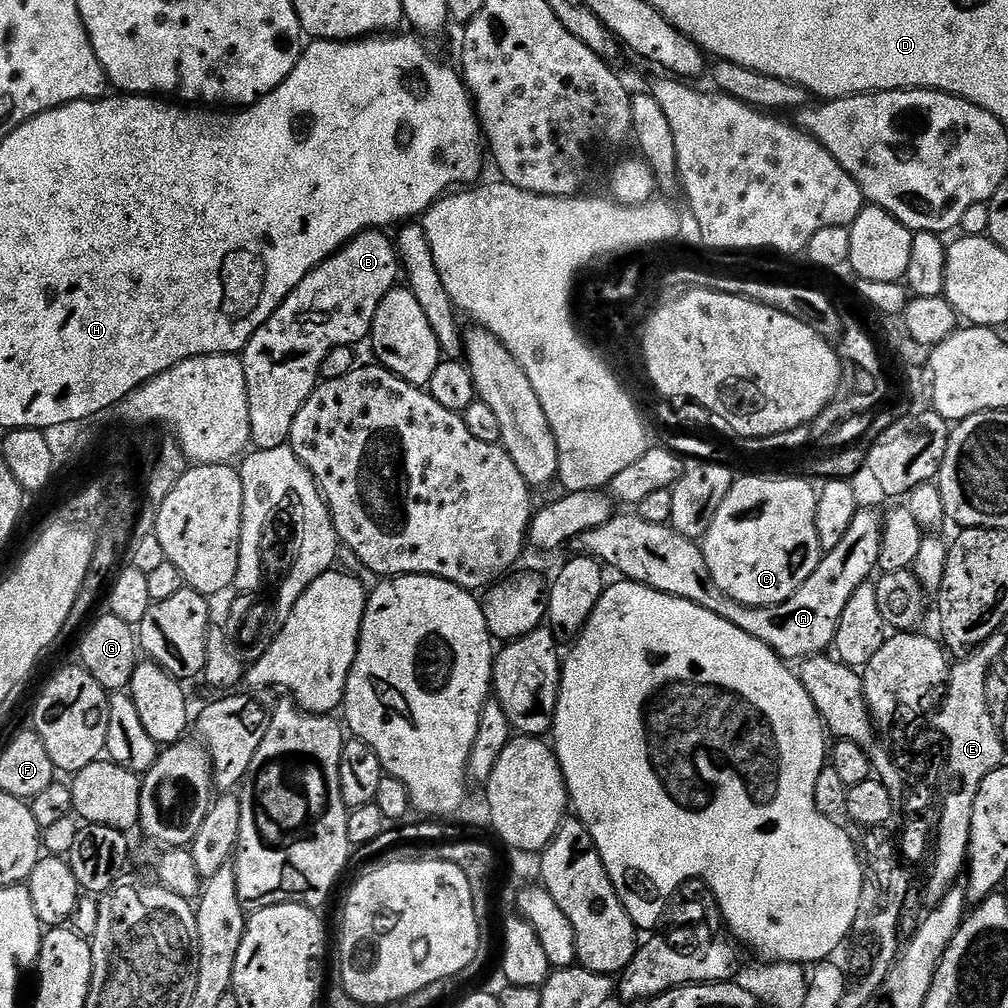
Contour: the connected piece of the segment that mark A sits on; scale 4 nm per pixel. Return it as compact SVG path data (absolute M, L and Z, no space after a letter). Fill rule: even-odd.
M857 511L842 542L821 555L814 574L810 574L786 602L765 608L751 608L718 590L710 566L706 566L704 549L697 541L678 534L668 524L646 522L639 514L613 516L606 526L598 526L579 536L574 548L577 553L587 553L609 569L617 568L623 579L694 602L702 606L702 610L726 618L726 622L738 626L738 630L746 630L750 638L758 638L758 642L770 646L785 662L803 662L809 656L827 653L835 645L838 622L842 622L842 610L846 610L850 594L854 594L858 586L869 583L873 579L872 571L877 571L883 529L881 513Z

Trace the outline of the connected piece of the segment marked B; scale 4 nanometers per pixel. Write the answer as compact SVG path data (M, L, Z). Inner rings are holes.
M383 231L364 232L349 240L312 271L296 289L274 310L274 314L248 340L242 359L246 370L246 390L250 406L250 441L253 449L274 450L288 444L294 418L310 398L321 379L320 367L335 348L343 344L367 341L372 335L374 314L384 295L398 284L398 253L396 245Z

